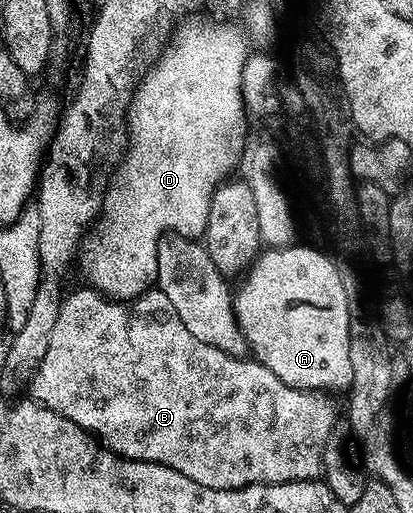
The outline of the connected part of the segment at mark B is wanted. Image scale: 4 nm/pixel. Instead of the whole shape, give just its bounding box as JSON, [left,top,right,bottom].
[29,289,339,489]

